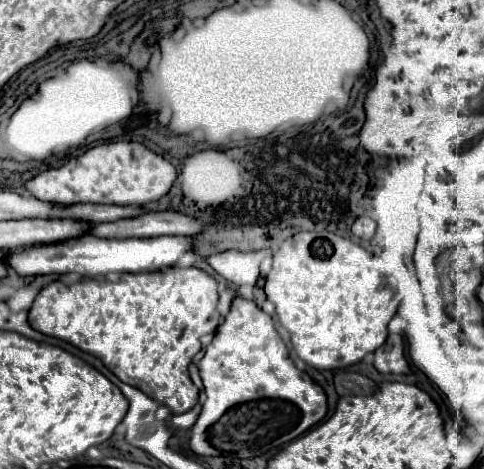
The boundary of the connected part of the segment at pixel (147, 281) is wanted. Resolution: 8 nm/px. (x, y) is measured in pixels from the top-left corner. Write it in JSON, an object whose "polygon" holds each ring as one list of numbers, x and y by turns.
{"polygon":[[172,267,160,273,124,273,120,281,84,279,72,285,54,281,36,295,28,311,28,321,36,331,72,343,98,357,120,381,148,393,148,397,170,407,172,413,186,413,198,399,198,387,190,379,188,365,200,349,198,339,206,333,214,333,220,321,216,287,216,279,196,267]]}

